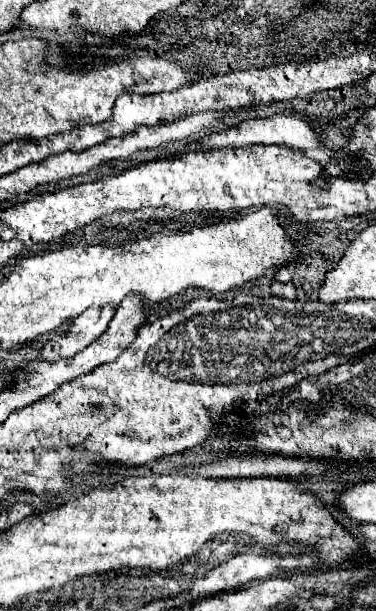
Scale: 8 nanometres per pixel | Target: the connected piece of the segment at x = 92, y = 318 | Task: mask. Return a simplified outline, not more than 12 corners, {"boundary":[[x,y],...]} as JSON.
{"boundary":[[114,304],[88,308],[70,332],[44,342],[40,358],[78,354],[106,332]]}

